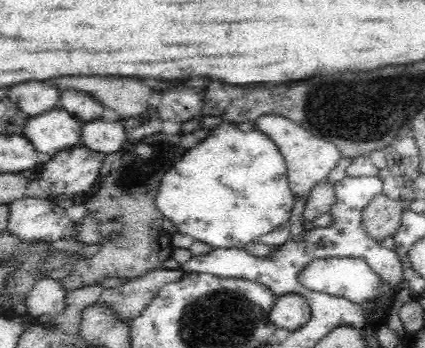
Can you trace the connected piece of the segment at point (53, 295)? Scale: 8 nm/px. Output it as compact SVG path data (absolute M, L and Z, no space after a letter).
M50 277L38 280L24 300L27 306L26 316L34 319L44 314L56 316L64 312L66 294L67 290L58 283L58 280Z

